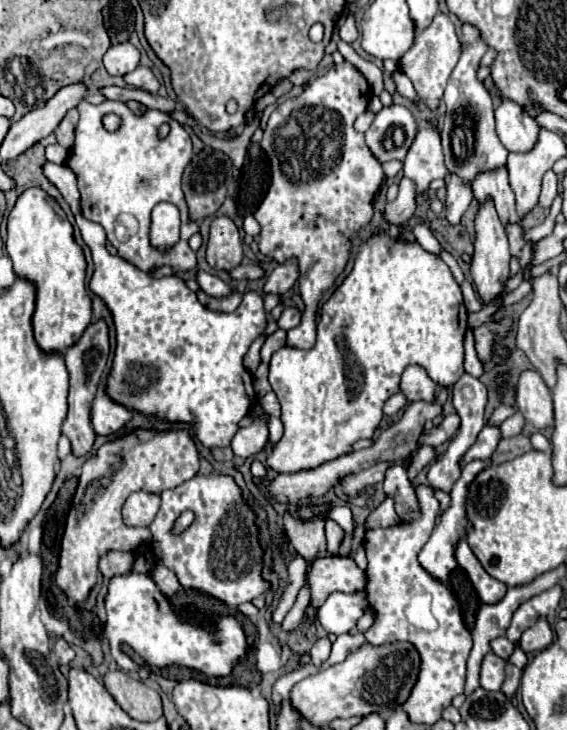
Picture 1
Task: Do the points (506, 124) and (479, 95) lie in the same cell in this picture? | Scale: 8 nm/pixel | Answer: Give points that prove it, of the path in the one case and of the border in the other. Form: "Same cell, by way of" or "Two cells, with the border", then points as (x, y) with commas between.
Two cells, with the border (494, 109), (497, 136), (499, 137), (499, 140), (501, 140), (501, 142), (503, 143), (503, 146), (507, 148), (507, 150), (510, 153)

